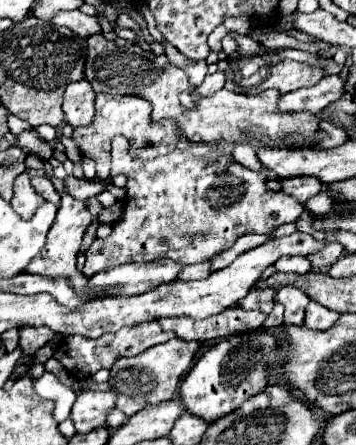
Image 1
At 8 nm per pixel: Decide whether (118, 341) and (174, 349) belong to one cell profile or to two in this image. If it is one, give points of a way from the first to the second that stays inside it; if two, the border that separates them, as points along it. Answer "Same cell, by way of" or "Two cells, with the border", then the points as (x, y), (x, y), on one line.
Two cells, with the border (110, 370), (119, 358), (142, 354), (149, 348), (168, 342), (171, 338), (176, 337)

